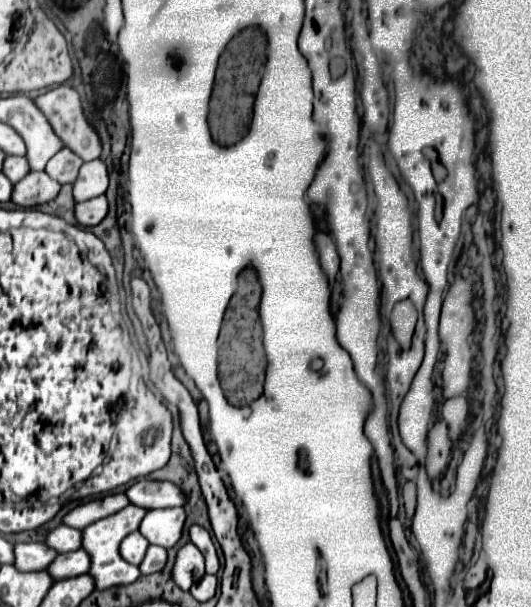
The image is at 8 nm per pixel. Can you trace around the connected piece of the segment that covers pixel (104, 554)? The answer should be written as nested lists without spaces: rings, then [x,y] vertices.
[[[128,505],[124,507],[122,511],[118,511],[116,515],[110,515],[106,519],[100,519],[98,523],[92,523],[90,527],[84,529],[84,543],[82,547],[86,551],[90,551],[90,557],[92,557],[92,567],[88,571],[88,575],[94,577],[96,581],[96,589],[108,589],[108,587],[114,587],[114,585],[128,585],[128,583],[134,583],[134,579],[138,579],[142,573],[138,569],[138,565],[132,565],[128,561],[122,559],[120,555],[120,543],[122,539],[136,531],[138,529],[138,523],[142,523],[144,515],[148,513],[148,509],[144,507],[138,507],[138,505]]]

